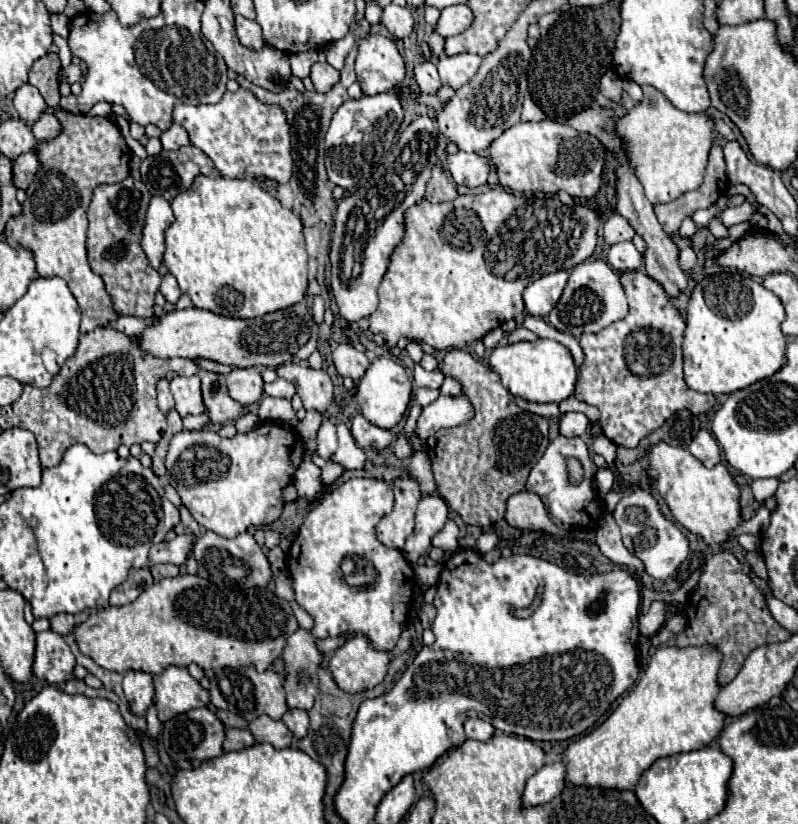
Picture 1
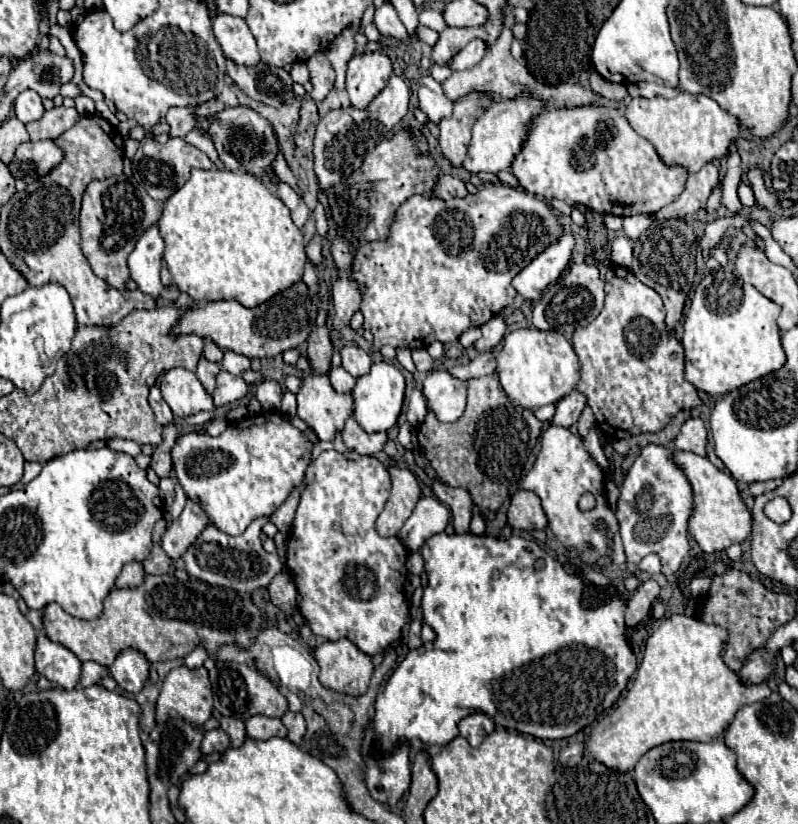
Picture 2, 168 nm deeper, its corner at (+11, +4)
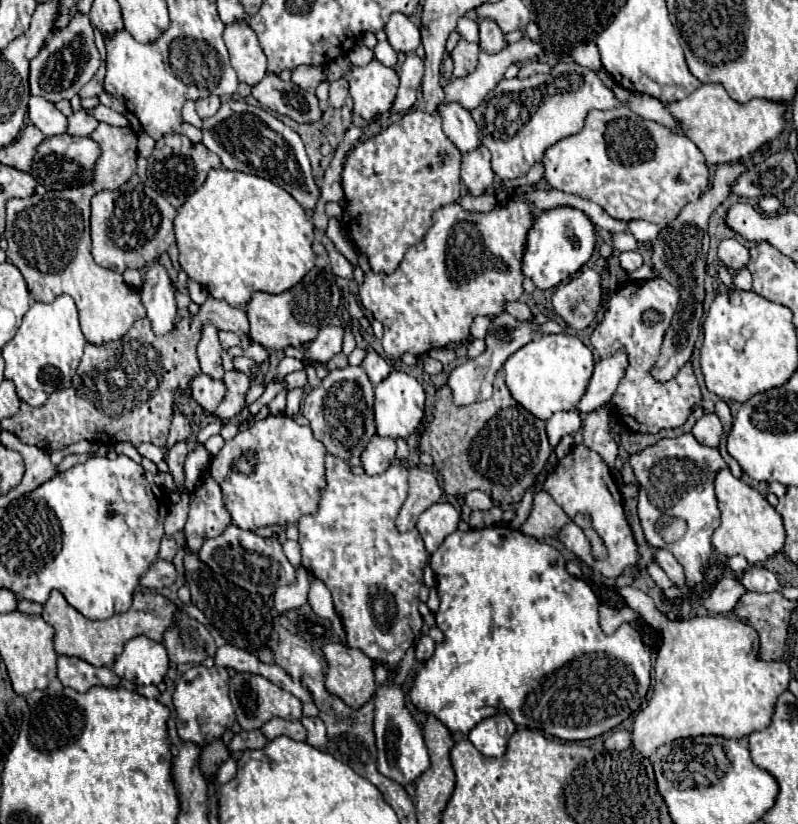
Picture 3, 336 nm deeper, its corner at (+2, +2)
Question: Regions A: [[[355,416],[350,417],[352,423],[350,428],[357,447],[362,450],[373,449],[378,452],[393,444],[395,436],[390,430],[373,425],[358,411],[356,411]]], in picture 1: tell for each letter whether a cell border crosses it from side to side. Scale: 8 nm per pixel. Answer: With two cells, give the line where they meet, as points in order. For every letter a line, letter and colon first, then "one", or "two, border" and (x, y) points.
A: one

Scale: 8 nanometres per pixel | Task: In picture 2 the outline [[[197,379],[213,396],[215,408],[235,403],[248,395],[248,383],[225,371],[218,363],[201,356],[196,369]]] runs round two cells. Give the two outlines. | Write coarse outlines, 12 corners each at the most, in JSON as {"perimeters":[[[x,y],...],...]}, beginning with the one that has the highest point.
{"perimeters":[[[201,356],[196,369],[197,379],[206,391],[213,394],[218,363]],[[221,368],[213,391],[215,408],[248,395],[248,383]]]}

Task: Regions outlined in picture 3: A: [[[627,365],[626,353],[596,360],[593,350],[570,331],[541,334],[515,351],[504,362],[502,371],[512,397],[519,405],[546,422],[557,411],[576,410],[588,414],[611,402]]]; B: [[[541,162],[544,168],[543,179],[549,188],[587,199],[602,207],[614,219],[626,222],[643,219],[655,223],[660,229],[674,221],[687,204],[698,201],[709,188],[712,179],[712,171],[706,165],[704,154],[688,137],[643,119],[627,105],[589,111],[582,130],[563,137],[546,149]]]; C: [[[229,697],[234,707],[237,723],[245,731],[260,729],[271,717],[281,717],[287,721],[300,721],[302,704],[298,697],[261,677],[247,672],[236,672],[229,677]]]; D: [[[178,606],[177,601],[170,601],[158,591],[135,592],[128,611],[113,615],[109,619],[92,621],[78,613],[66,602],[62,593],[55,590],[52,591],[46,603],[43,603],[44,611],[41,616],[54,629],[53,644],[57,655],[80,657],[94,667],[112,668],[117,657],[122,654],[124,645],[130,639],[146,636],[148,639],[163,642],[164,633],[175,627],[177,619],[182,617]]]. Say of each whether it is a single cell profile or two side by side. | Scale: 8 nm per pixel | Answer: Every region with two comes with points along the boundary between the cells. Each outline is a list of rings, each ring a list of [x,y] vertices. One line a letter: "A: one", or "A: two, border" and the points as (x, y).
A: two, border (596, 360), (591, 377), (585, 391), (579, 398), (576, 409)
B: one
C: one
D: one

